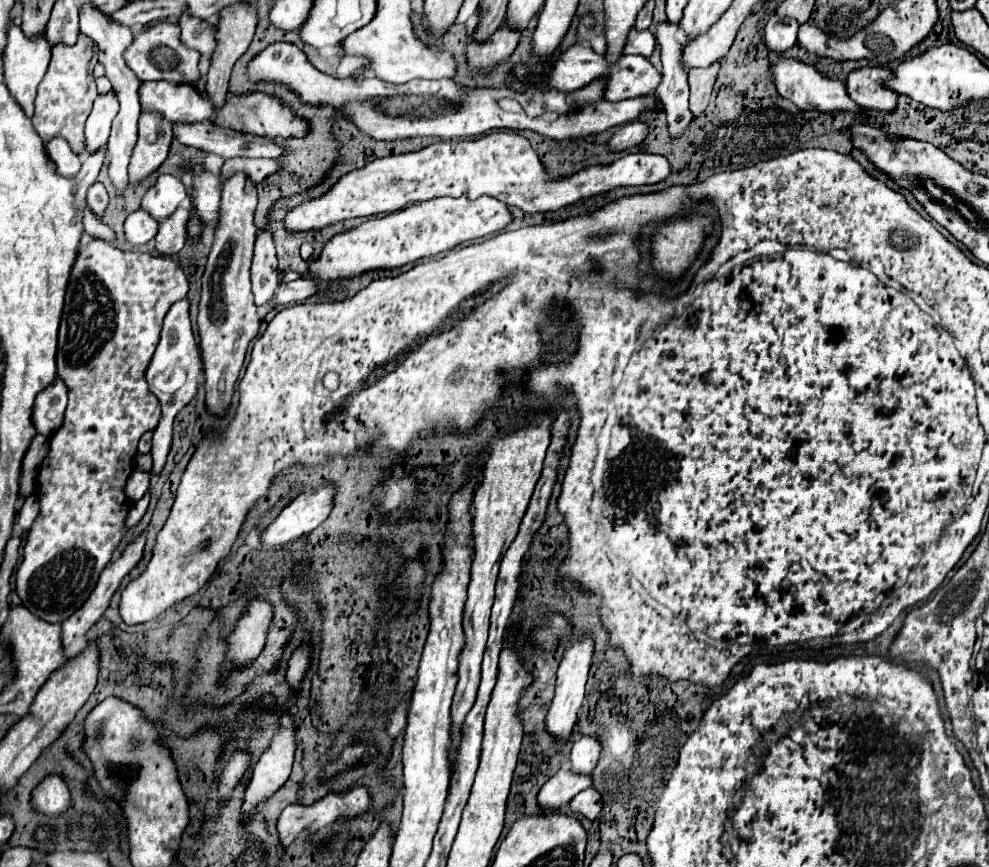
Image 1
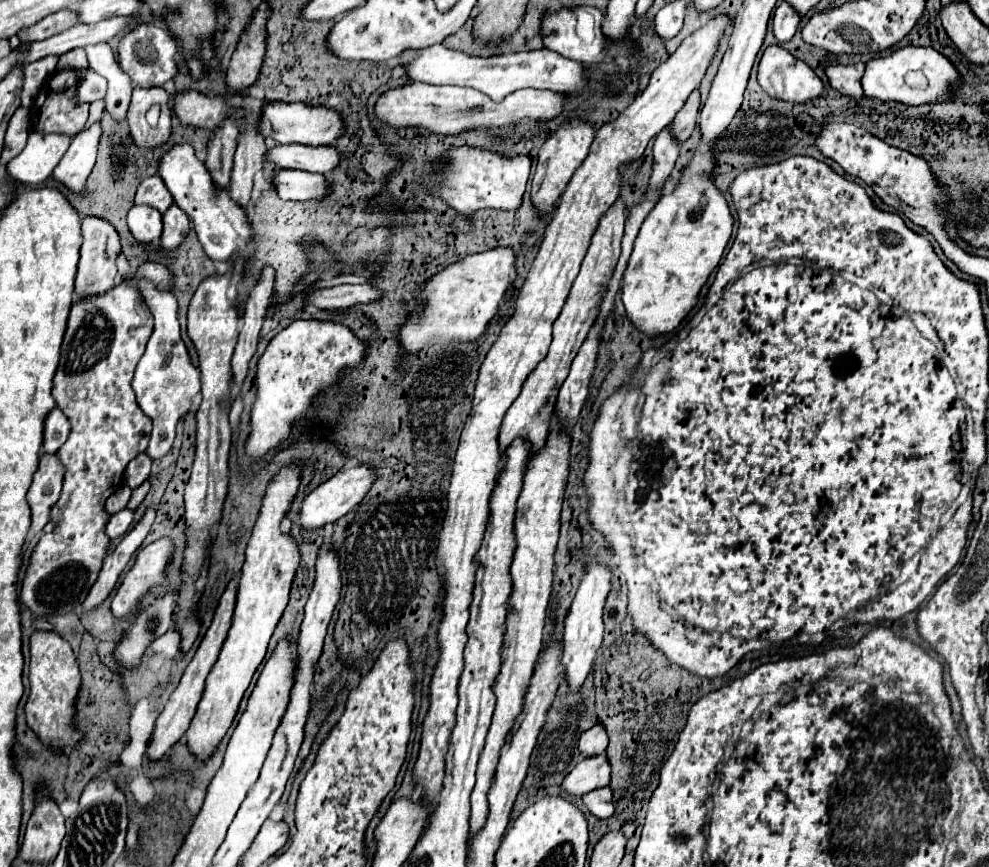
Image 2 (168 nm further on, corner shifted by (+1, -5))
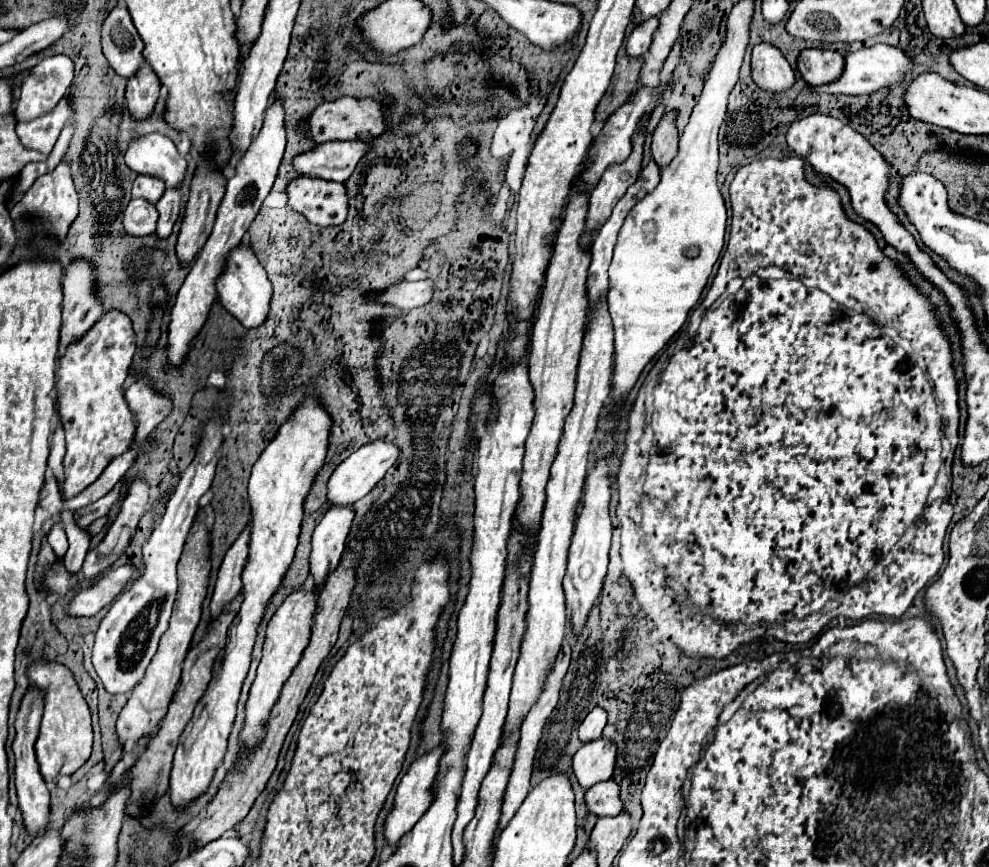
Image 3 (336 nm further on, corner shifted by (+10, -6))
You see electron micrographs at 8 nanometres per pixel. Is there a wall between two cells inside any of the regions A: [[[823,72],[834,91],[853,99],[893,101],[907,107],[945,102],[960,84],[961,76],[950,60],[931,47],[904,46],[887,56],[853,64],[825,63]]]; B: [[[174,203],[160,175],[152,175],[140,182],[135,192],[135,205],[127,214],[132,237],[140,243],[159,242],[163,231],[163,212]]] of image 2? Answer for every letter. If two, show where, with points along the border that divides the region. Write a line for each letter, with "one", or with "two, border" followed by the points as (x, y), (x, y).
A: two, border (865, 64), (860, 78), (862, 93), (865, 97)
B: two, border (135, 205), (151, 205), (162, 213)

